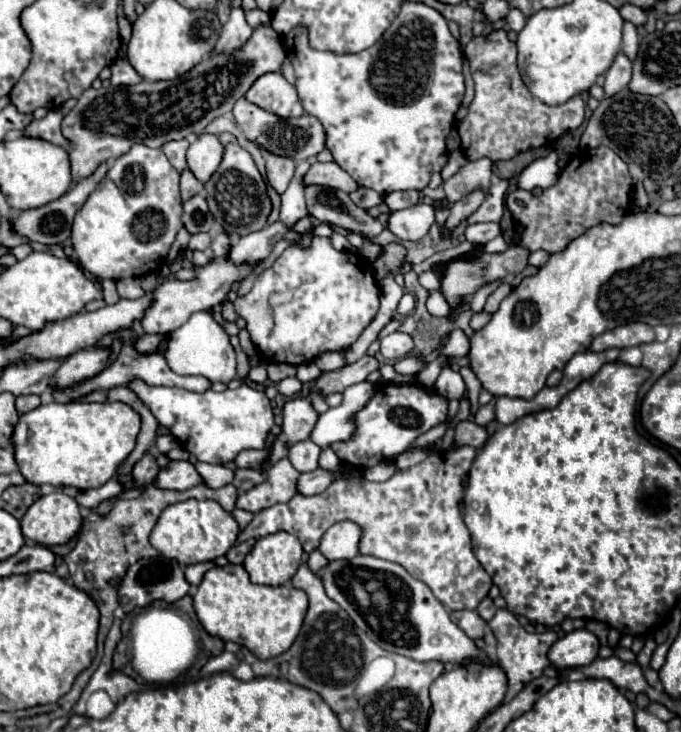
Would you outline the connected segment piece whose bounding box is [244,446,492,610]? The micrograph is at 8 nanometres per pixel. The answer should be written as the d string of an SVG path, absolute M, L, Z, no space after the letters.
M462 446L450 452L436 452L424 462L396 472L386 482L370 482L366 478L336 480L322 494L296 494L290 502L260 510L244 532L248 538L262 538L284 530L302 542L304 552L312 552L332 524L350 520L362 530L360 554L398 562L410 576L428 584L434 596L450 610L476 610L488 596L492 578L472 552L470 532L460 510L466 490L464 478L474 458L476 450Z

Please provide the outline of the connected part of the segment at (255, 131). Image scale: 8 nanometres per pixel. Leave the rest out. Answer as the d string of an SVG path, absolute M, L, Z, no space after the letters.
M240 98L234 104L234 118L236 118L236 124L246 134L248 140L264 146L272 154L288 156L296 162L312 158L312 156L320 154L326 148L326 130L320 124L320 120L310 116L310 114L298 116L298 118L280 118L276 114L270 114L270 112L258 108L256 104L248 102L246 98Z

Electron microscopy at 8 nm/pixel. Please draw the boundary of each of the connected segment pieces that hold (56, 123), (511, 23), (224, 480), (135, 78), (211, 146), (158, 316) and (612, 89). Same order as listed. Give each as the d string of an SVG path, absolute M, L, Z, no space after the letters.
M50 110L46 118L32 120L30 126L26 128L26 136L42 138L42 140L48 140L52 144L58 144L62 148L68 148L70 146L70 142L66 142L66 138L60 132L60 110Z
M510 10L508 12L508 16L504 18L506 20L506 24L504 24L504 30L508 32L508 30L514 30L514 32L520 32L522 30L522 26L526 24L526 18L524 18L524 14L520 12L520 10Z
M196 462L196 470L200 472L200 476L204 478L204 484L208 484L210 488L222 488L226 484L232 482L234 472L226 466L218 466L218 464L204 464L204 462Z
M118 58L118 60L112 64L112 78L110 78L110 82L116 84L116 86L120 86L120 84L130 86L130 84L142 82L142 76L130 66L128 60Z
M200 134L188 148L188 168L200 182L206 182L222 162L222 154L224 146L220 144L218 136Z
M214 260L208 266L196 270L196 280L190 282L182 282L182 280L166 280L162 282L154 292L152 292L152 302L146 308L146 314L142 318L142 328L148 334L170 334L172 330L176 330L178 326L182 326L190 314L200 312L200 310L208 310L220 302L226 300L226 294L230 292L232 284L236 280L244 280L250 274L252 266L244 264L244 266L236 266L228 260Z
M620 52L612 64L612 68L606 72L606 82L604 82L604 96L610 98L618 90L624 90L630 84L632 78L632 62Z

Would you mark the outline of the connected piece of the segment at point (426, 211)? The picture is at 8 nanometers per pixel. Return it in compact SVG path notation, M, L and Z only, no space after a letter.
M418 202L410 208L390 214L388 230L402 240L420 240L434 224L434 206Z

